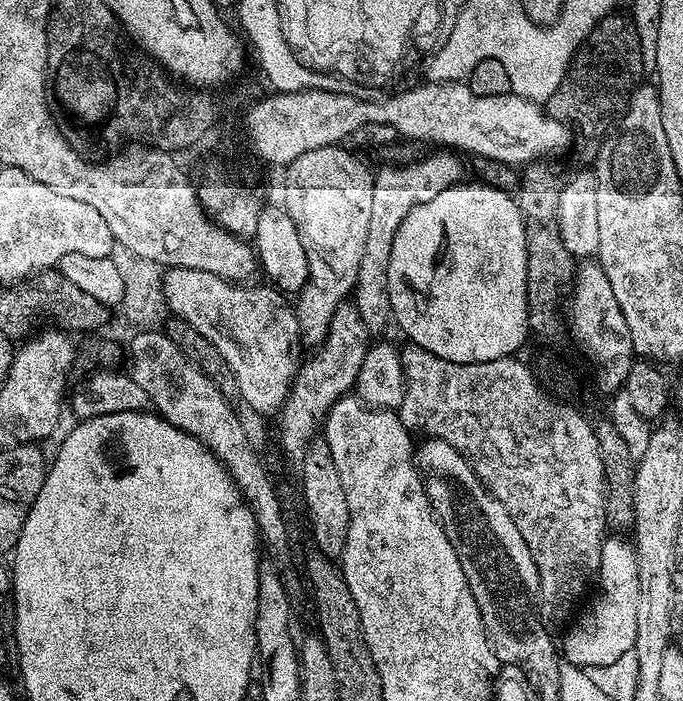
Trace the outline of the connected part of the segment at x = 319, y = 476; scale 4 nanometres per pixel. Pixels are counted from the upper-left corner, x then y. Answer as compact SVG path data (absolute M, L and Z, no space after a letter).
M312 442L308 445L300 468L300 492L304 495L304 508L308 511L308 528L312 531L315 551L325 558L340 558L348 533L350 512L346 506L346 492L338 470L334 466L327 444Z

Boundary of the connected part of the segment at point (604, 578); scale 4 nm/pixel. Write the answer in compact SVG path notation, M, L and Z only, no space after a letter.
M612 534L605 539L598 573L600 593L580 617L577 615L567 625L568 633L564 636L563 659L585 670L610 666L610 662L622 658L634 646L634 634L638 630L638 562L633 541L620 536L623 535Z

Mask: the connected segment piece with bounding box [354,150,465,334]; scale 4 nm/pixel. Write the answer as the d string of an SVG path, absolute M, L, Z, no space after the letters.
M440 150L437 156L425 160L405 162L399 166L384 166L372 177L374 195L370 205L370 223L366 229L366 243L362 259L358 265L358 278L354 289L354 303L369 334L383 330L392 320L392 307L388 293L388 267L390 266L390 246L394 244L394 234L402 226L402 218L410 214L415 204L430 202L441 188L453 188L465 179L461 157L448 150Z

